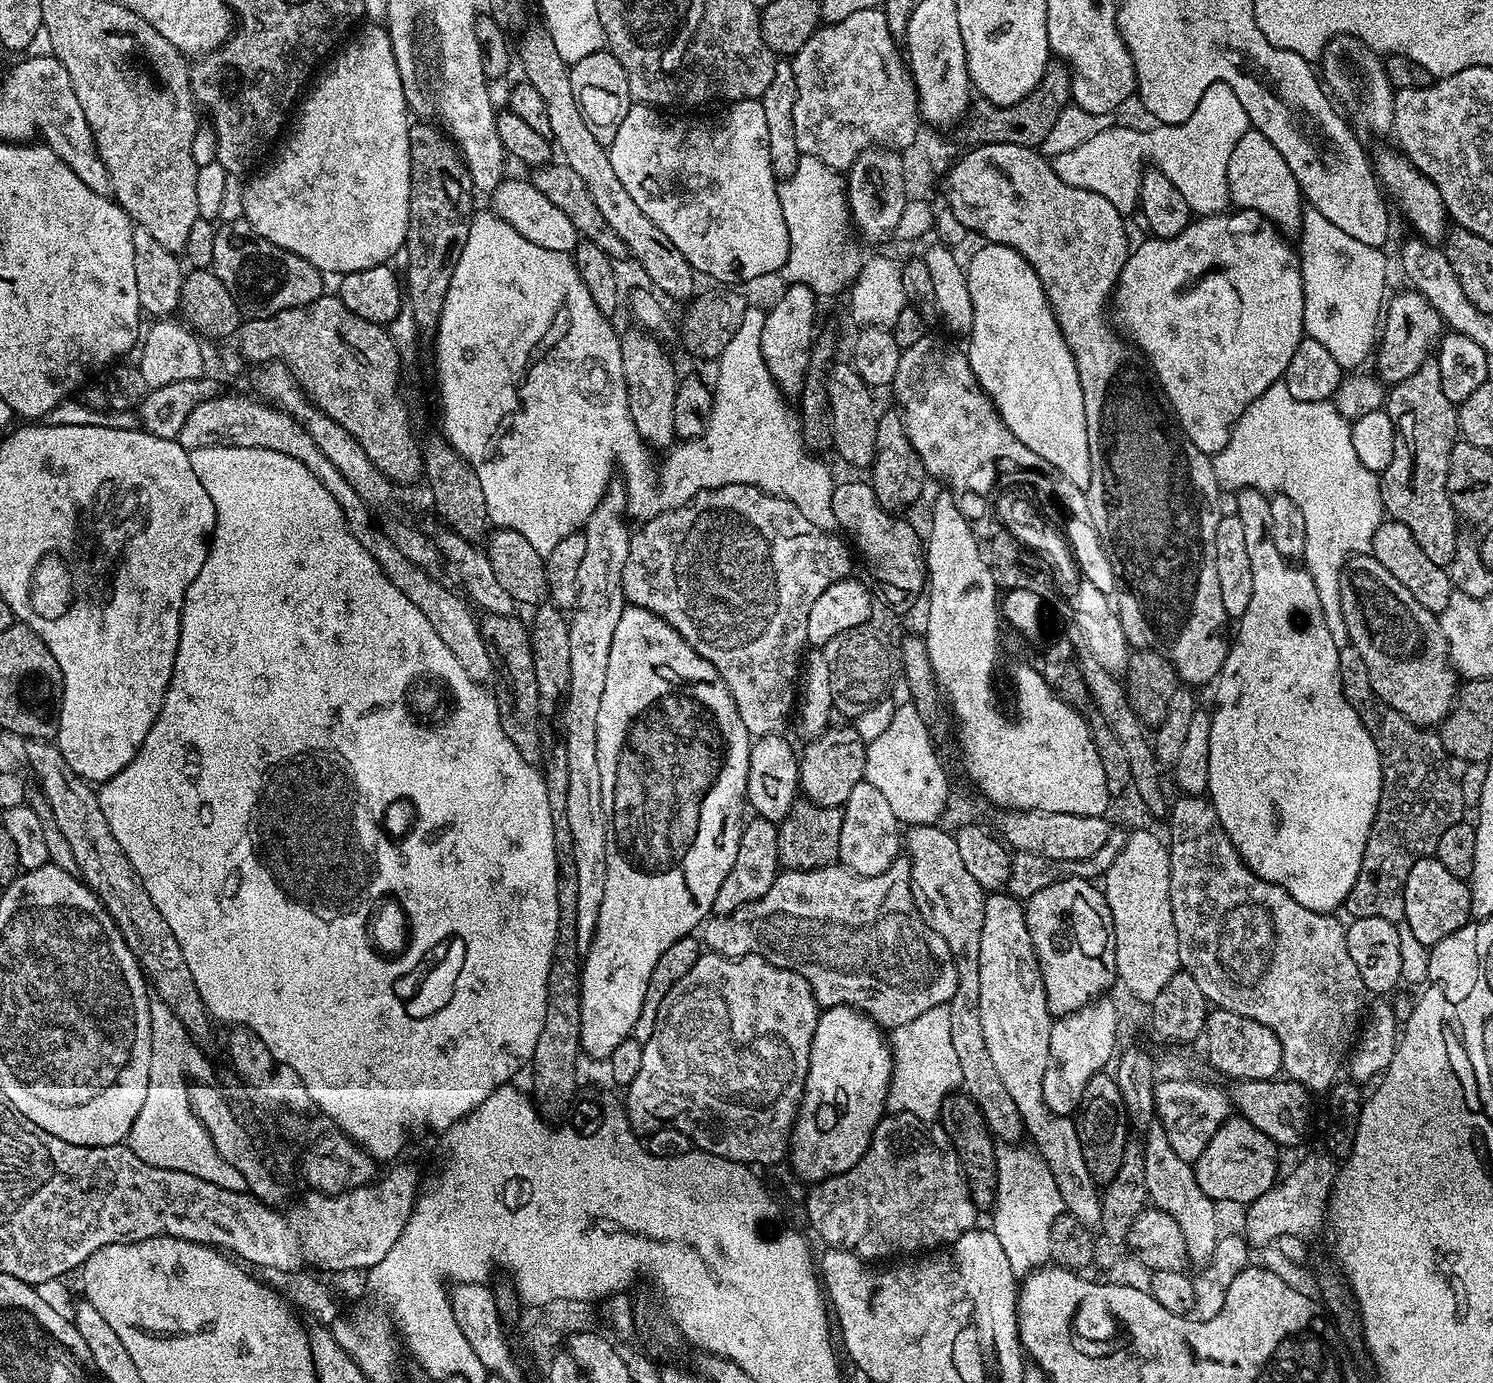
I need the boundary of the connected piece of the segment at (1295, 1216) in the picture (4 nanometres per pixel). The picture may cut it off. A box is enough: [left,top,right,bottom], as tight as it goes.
[1242,1154,1338,1250]

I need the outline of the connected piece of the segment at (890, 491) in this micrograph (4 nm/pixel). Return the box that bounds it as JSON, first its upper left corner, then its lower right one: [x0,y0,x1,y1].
[870,411,930,513]

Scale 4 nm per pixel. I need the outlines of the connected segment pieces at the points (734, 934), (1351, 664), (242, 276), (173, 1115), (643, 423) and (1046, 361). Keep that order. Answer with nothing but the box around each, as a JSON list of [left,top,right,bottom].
[[703,858,958,1030],[1338,646,1465,925],[211,219,325,317],[126,996,214,1169],[620,330,678,450],[966,243,1092,478]]

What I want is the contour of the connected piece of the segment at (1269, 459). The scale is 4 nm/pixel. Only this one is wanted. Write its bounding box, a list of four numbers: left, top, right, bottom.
[1211,382,1386,646]

